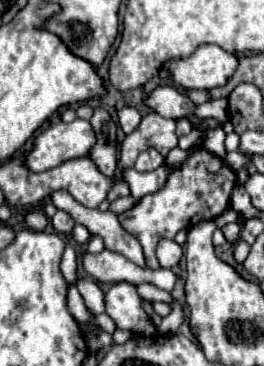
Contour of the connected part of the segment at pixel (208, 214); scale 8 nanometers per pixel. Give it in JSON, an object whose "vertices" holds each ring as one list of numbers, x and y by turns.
{"vertices":[[198,144,192,148,190,158,180,168,172,170,164,188,160,188,156,194,138,200,136,206,122,212,118,220,120,226,142,244,148,268,158,270,160,264,156,258,156,244,162,238,172,240,182,228,192,228,202,220,214,220,222,210,230,206,230,194,234,186,236,186,234,170,222,158,206,152,202,144]]}

